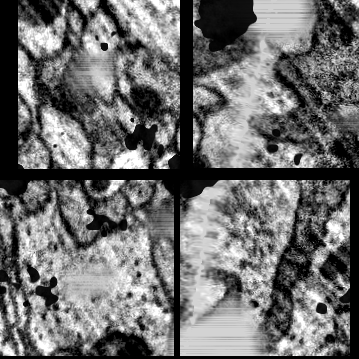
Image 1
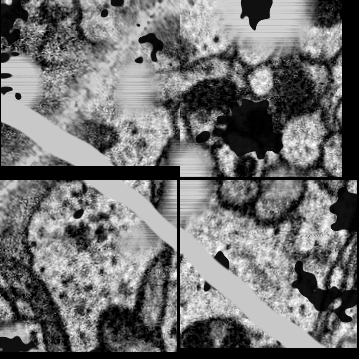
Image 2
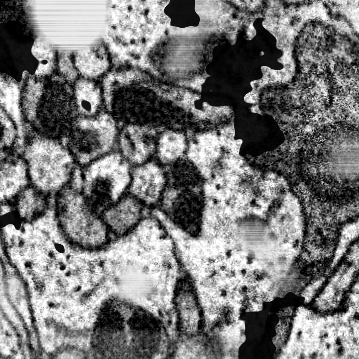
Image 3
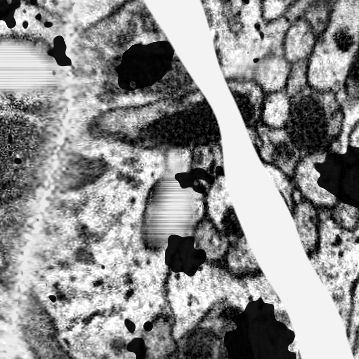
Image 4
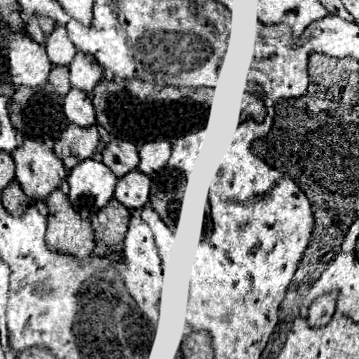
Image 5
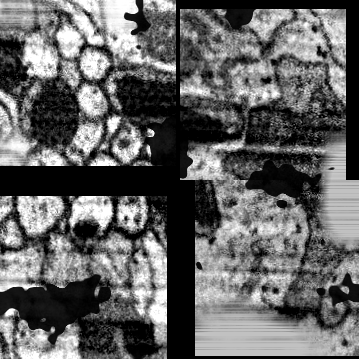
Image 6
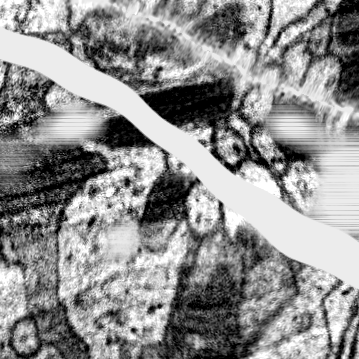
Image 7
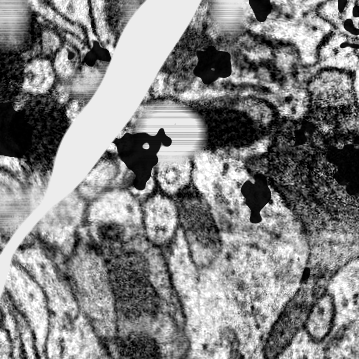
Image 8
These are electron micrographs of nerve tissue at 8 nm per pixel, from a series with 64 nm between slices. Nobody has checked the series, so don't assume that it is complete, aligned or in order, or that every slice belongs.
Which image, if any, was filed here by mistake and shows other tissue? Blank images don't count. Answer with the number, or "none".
none

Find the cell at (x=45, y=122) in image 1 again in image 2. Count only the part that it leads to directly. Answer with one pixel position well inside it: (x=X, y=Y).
(x=299, y=142)

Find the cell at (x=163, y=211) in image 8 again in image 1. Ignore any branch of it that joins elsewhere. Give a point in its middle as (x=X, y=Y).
(x=141, y=186)

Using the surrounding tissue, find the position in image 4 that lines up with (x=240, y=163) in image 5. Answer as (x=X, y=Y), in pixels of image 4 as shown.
(x=118, y=183)

